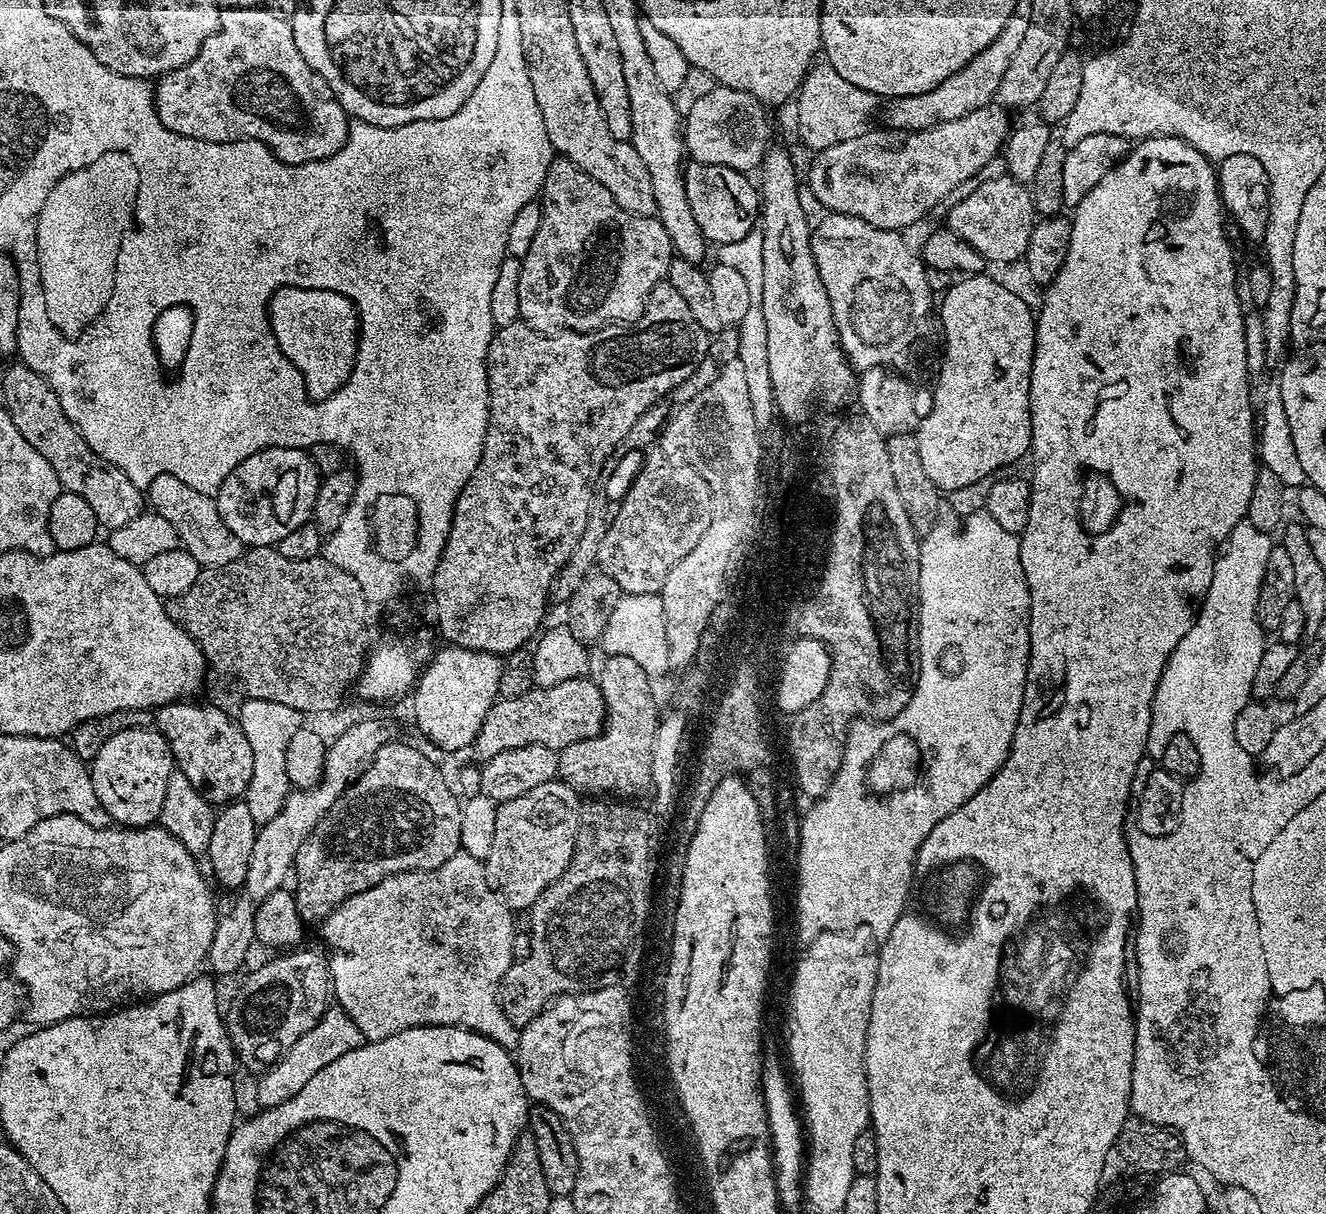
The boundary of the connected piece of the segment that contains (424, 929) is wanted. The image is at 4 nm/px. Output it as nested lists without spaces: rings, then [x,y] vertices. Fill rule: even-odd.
[[[467,850],[456,853],[454,858],[442,862],[442,866],[432,868],[428,872],[399,872],[396,876],[388,876],[382,882],[370,886],[365,892],[354,894],[348,900],[337,904],[323,917],[324,920],[324,940],[328,943],[328,948],[332,951],[332,956],[327,957],[328,975],[330,977],[330,988],[334,993],[334,1000],[339,1007],[362,1030],[365,1041],[385,1040],[394,1034],[398,1034],[407,1028],[426,1028],[429,1026],[455,1026],[467,1028],[469,1032],[476,1032],[479,1036],[485,1036],[488,1040],[493,1040],[498,1046],[512,1050],[520,1042],[520,1029],[515,1028],[502,1014],[500,1000],[496,996],[496,991],[500,989],[502,978],[506,970],[514,962],[512,956],[512,916],[513,909],[501,900],[498,893],[489,886],[484,869],[484,860],[481,857],[471,856]]]

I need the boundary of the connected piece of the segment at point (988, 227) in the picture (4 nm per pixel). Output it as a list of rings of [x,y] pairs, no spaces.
[[[1004,174],[997,180],[983,180],[975,185],[977,188],[973,192],[966,193],[949,210],[947,231],[993,265],[1008,264],[1016,259],[1019,261],[1028,249],[1034,223],[1031,191]]]

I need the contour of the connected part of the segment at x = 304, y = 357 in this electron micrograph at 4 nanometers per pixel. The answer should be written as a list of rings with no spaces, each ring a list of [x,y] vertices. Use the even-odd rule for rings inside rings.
[[[281,285],[271,298],[268,318],[274,321],[276,334],[284,352],[302,368],[306,382],[308,382],[308,376],[338,376],[334,378],[336,386],[342,382],[342,378],[348,374],[348,368],[352,364],[354,344],[360,336],[359,311],[348,296],[325,288]],[[344,338],[348,338],[350,346]],[[340,358],[342,358],[342,364],[340,364]]]

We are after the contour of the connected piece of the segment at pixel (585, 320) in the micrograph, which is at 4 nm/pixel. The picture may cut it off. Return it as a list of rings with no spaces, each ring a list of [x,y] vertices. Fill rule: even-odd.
[[[563,158],[553,159],[548,176],[544,179],[544,187],[542,189],[542,222],[538,234],[534,234],[534,242],[532,249],[522,258],[524,266],[519,269],[520,281],[518,282],[518,316],[525,324],[529,324],[536,332],[545,334],[555,333],[557,330],[569,330],[573,332],[595,332],[598,328],[606,328],[609,326],[632,326],[642,313],[648,301],[650,290],[654,290],[654,286],[658,286],[660,280],[665,279],[668,275],[668,267],[674,259],[674,249],[670,234],[666,234],[666,230],[662,226],[662,222],[658,218],[652,216],[641,216],[639,212],[627,212],[622,210],[622,206],[618,206],[618,202],[614,202],[614,198],[610,194],[610,190],[606,190],[606,186],[602,186],[602,182],[594,182],[594,178],[590,178],[590,174],[586,174],[578,166],[574,166]],[[560,240],[560,252],[554,256],[546,256],[550,242]]]

